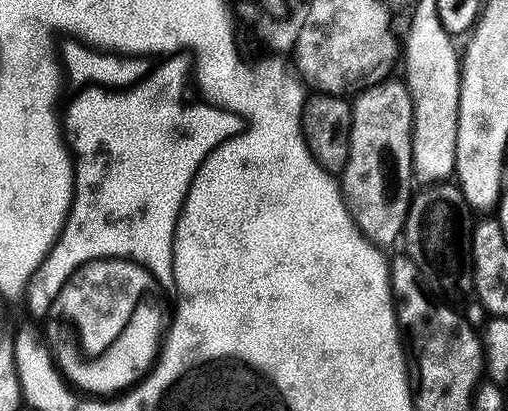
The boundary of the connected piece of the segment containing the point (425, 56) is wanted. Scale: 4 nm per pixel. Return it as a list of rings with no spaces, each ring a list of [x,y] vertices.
[[[419,17],[411,25],[411,38],[407,45],[411,50],[407,57],[411,61],[431,61],[428,65],[411,65],[407,69],[406,84],[411,90],[411,101],[415,105],[415,132],[411,139],[411,160],[416,178],[431,183],[443,183],[446,177],[456,176],[457,135],[459,134],[459,87],[461,84],[461,53],[455,50],[456,38],[445,31],[445,27],[434,17]]]

